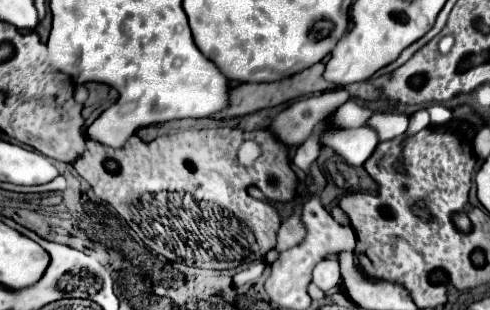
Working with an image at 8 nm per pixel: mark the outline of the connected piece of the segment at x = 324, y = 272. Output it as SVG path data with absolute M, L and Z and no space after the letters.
M327 257L323 259L315 271L313 271L313 283L321 289L321 291L329 291L335 285L341 283L341 273L339 273L339 261L337 257Z

